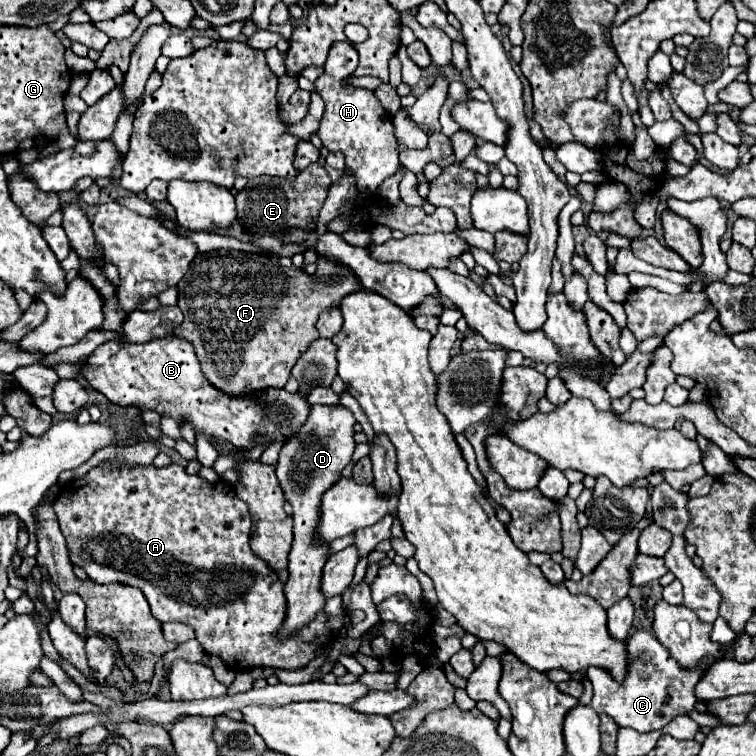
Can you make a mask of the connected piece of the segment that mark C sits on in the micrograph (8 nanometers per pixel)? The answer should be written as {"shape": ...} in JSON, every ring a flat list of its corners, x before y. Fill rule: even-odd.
{"shape":[[639,628,633,636,627,638,627,676,623,682,615,682,615,678,603,668,589,668,587,678,593,684,593,710,597,714,609,714,619,726,633,728,637,732,653,732,661,730,675,716,687,714,697,698,693,694,695,684,707,672,707,668,715,660,703,660,699,668,683,668,677,660,673,660,671,652,659,644,651,630]]}

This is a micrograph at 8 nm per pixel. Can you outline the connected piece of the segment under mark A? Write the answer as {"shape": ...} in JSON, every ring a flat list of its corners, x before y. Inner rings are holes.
{"shape":[[103,462,99,464,97,468,89,470,85,478,79,478,79,480,73,480,71,482,71,492,65,490,57,496,55,500,55,514,59,518,59,526,61,526,61,532,67,540,67,550,69,550,69,560,73,566,79,566,87,572,87,576,97,582,97,584,111,584,111,582,119,582,119,584,127,584,127,586,137,586,149,606,151,606,151,612,153,616,159,620,159,622,185,622,189,626,195,628,195,634,197,634,197,640,199,644,203,646,203,650,209,654,209,656,219,656,225,666,229,668,235,668,235,670,247,670,247,668,287,668,287,670,297,670,297,668,303,668,307,666,321,648,329,646,333,642,333,630,329,628,329,622,327,622,327,614,325,610,317,612,315,620,311,620,311,624,305,624,301,630,295,630,291,636,287,638,279,638,279,632,283,628,283,622,285,622,285,612,287,612,287,600,283,596,283,582,279,580,279,576,267,566,267,562,263,562,259,556,255,556,249,548,249,532,251,532,251,516,249,516,249,508,243,500,239,500,235,496,235,490,231,484,223,484,221,480,217,482,205,482,201,480,199,476,189,476,185,474,185,470,179,466,179,464,169,464,169,466,163,466,163,468,155,468,153,464,151,466,129,466,125,462,121,464,113,464,113,462]]}

